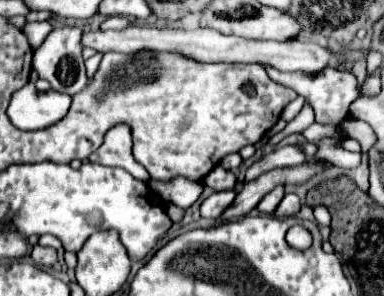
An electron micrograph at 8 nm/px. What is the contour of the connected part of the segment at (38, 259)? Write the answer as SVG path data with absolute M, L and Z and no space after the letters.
M36 244L36 246L32 248L32 254L30 254L30 256L32 256L32 260L34 260L38 266L46 266L46 268L54 266L56 260L58 260L54 248L44 248L44 246L40 246L40 244Z

